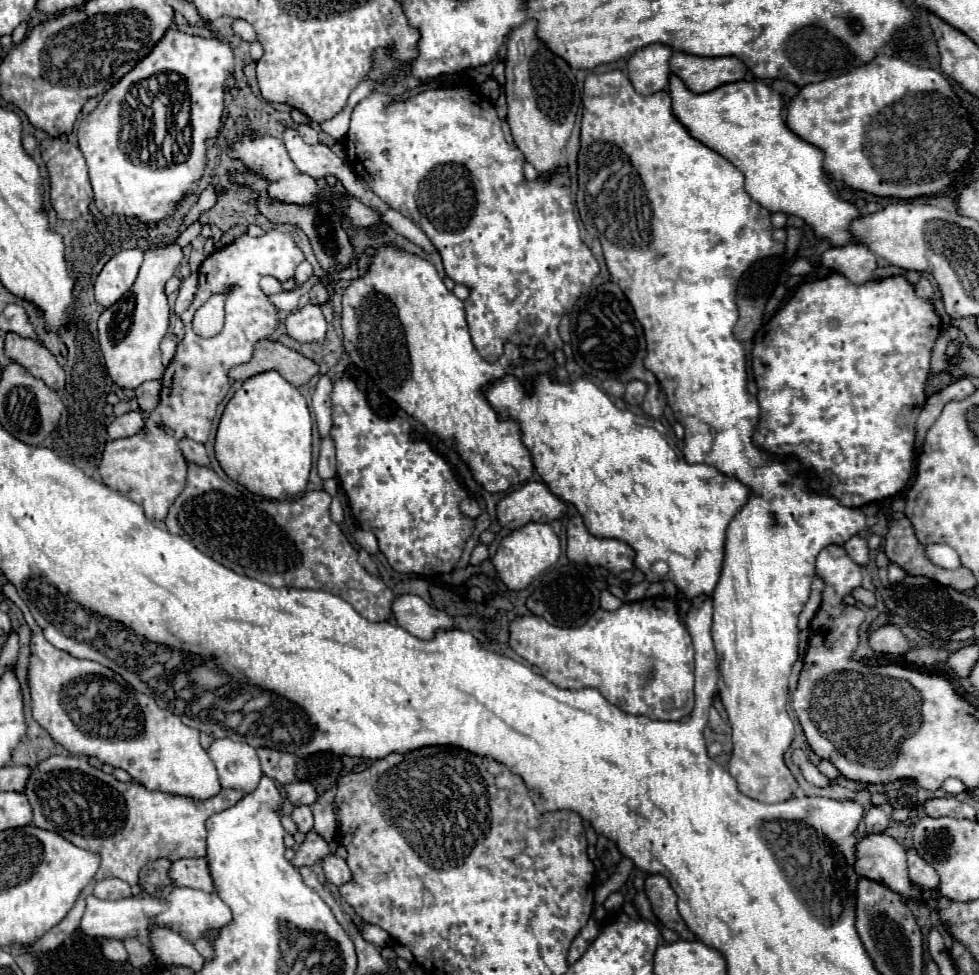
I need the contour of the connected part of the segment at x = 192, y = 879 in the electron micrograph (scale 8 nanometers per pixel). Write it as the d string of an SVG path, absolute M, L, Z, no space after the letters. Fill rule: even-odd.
M206 858L176 860L170 868L170 878L174 880L174 886L188 886L202 892L214 890L214 880L210 876Z

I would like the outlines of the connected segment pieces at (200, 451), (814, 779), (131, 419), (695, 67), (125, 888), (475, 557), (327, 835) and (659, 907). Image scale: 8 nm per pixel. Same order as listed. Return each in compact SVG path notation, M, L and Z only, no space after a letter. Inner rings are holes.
M180 440L180 450L182 450L182 454L184 454L184 458L188 462L194 462L198 466L210 468L210 460L206 456L204 444L198 444L198 442L192 442L192 440Z
M804 762L804 764L802 764L802 774L804 774L804 778L806 778L810 784L814 784L814 786L820 786L820 788L830 786L830 780L828 780L824 774L820 774L820 770L818 770L814 764L810 764L810 762Z
M142 410L138 412L126 412L118 418L114 418L114 422L108 426L108 436L114 438L128 438L132 434L136 434L140 428L144 426L144 414Z
M676 50L670 58L670 72L680 76L692 92L702 94L722 84L744 80L746 66L734 56L704 58Z
M106 878L94 884L94 896L98 898L106 898L106 900L120 900L120 898L128 898L130 892L130 884L120 880L120 878Z
M478 543L476 548L472 551L470 557L470 564L479 565L484 560L489 558L489 548L488 545Z
M314 802L310 804L314 814L314 832L326 842L332 842L336 836L336 806L332 802Z
M648 876L644 882L644 892L652 904L652 912L666 928L674 930L682 940L694 940L694 934L686 928L676 910L676 892L668 884L666 876Z

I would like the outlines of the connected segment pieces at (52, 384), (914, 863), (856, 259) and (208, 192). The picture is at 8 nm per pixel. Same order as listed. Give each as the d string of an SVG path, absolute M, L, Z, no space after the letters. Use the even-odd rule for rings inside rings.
M8 332L4 338L4 352L10 360L22 364L34 378L40 378L48 388L64 388L64 370L56 358L32 338L22 338L14 332Z
M914 848L908 850L908 874L914 884L924 890L924 900L930 902L932 890L938 888L938 874L930 862L926 862Z
M850 242L844 246L828 248L822 254L822 264L828 270L844 274L848 280L856 284L864 284L868 280L874 280L878 260L866 246L856 246L854 242Z
M208 186L206 190L202 190L200 196L198 196L198 202L196 202L196 204L190 208L190 212L184 216L184 222L182 222L182 226L178 228L178 234L182 234L188 226L192 226L194 222L198 222L200 214L208 212L208 210L216 204L216 200L218 200L218 188L216 188L216 186Z

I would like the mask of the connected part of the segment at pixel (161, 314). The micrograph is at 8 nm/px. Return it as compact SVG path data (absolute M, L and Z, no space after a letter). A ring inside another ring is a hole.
M174 240L148 248L144 252L144 262L130 292L124 294L116 304L106 308L98 318L100 348L106 360L106 368L110 378L120 388L134 390L146 380L160 380L164 374L164 366L160 360L160 342L166 336L170 324L170 306L164 286L172 278L174 270L182 264L182 260L184 250Z

